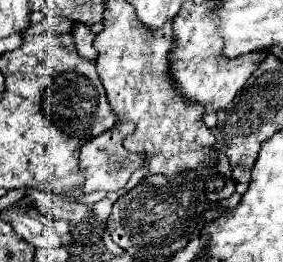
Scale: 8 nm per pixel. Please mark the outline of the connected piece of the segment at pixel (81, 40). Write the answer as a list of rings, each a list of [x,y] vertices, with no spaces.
[[[74,24],[72,36],[74,36],[76,52],[78,52],[82,58],[94,60],[94,58],[98,56],[96,48],[92,46],[92,42],[94,42],[94,32],[90,30],[90,26],[86,26],[86,24]]]

